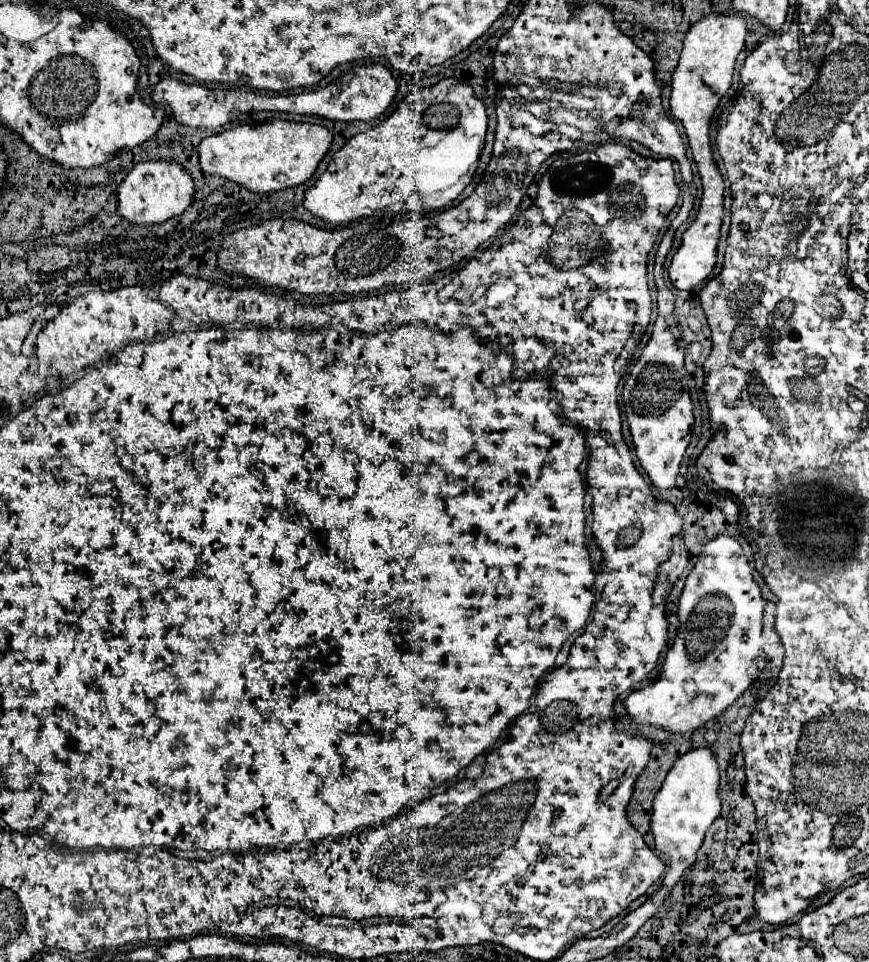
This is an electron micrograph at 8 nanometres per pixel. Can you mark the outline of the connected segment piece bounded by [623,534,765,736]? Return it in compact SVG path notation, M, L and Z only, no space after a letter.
M719 534L713 540L709 540L697 558L697 564L693 566L693 570L685 580L677 614L681 620L681 630L665 656L659 680L643 690L631 692L623 702L631 720L637 724L655 724L673 734L691 736L699 726L719 716L751 684L757 682L765 666L765 660L761 660L761 644L759 644L761 626L763 626L763 608L765 608L765 598L761 596L761 588L753 578L753 566L745 556L741 542L727 534Z

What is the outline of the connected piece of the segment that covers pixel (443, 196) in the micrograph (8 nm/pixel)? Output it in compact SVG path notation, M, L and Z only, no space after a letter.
M445 78L435 86L419 88L405 96L385 122L353 136L333 154L327 172L307 190L305 208L331 224L351 222L361 216L381 217L387 212L398 215L401 211L423 213L443 208L471 182L479 154L485 146L485 132L487 112L469 84L463 84L457 78Z

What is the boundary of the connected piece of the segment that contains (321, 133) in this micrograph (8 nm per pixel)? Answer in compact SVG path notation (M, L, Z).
M274 118L254 125L238 125L203 138L197 150L205 174L215 174L251 192L265 194L307 182L331 148L331 140L333 136L325 126Z

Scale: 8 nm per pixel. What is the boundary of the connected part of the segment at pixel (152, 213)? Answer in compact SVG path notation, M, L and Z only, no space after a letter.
M149 160L139 162L127 174L123 184L117 190L119 200L119 214L121 218L133 224L157 224L165 222L173 216L179 216L187 210L193 200L195 184L191 174L177 162L163 162L163 160Z

